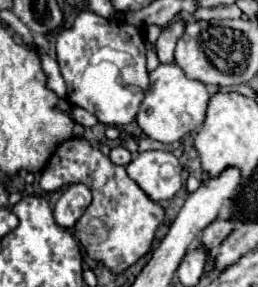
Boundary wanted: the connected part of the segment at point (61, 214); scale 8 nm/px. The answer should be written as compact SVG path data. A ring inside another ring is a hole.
M84 184L68 186L54 206L56 224L62 228L72 228L90 202L92 202L92 194Z

